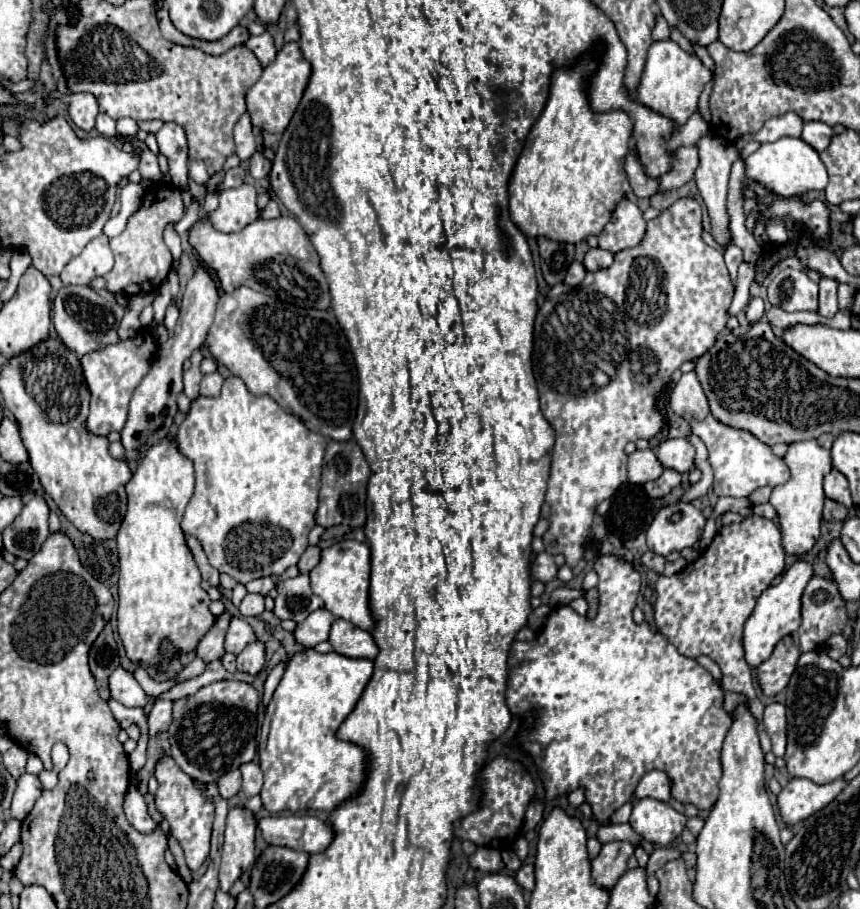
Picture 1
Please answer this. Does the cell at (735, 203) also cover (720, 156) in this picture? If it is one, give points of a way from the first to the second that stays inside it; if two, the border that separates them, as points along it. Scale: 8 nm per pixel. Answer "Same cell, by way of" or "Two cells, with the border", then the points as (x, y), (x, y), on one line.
Two cells, with the border (730, 243), (729, 233), (727, 232), (729, 215), (727, 214), (726, 199), (728, 194), (728, 183), (731, 168), (733, 162), (740, 155)

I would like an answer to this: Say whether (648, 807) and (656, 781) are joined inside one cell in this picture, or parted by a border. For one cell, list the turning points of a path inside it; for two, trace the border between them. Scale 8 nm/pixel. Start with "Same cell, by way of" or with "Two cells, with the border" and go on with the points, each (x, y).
Two cells, with the border (633, 799), (642, 800), (643, 798), (655, 798), (655, 800), (662, 800), (663, 802), (668, 802), (673, 808), (676, 808), (680, 813), (684, 813)

